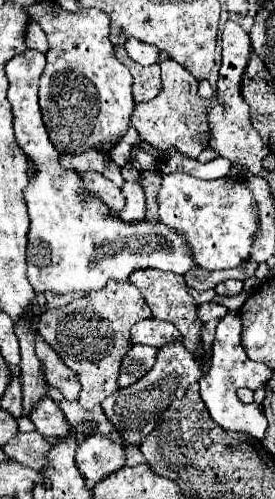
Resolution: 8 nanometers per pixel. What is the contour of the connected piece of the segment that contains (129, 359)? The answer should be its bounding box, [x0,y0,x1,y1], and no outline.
[117,345,159,387]

